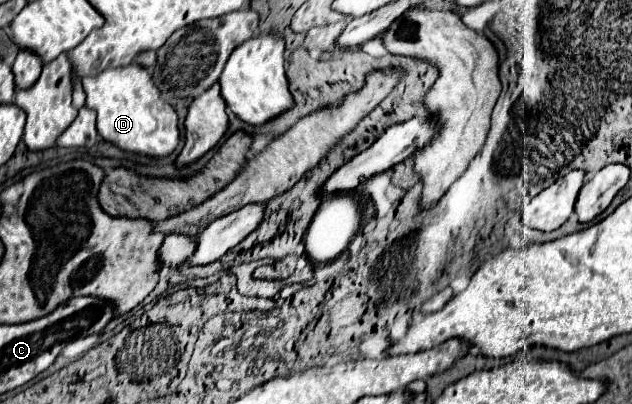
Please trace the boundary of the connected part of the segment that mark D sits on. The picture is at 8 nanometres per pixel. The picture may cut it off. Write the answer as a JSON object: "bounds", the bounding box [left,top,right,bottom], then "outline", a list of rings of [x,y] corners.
{"bounds":[82,65,180,159],"outline":[[[128,65],[106,69],[94,77],[86,77],[82,85],[86,93],[86,107],[96,113],[96,131],[106,143],[112,143],[126,153],[156,159],[174,153],[180,141],[178,115],[172,105],[160,99],[160,91],[144,67]]]}

